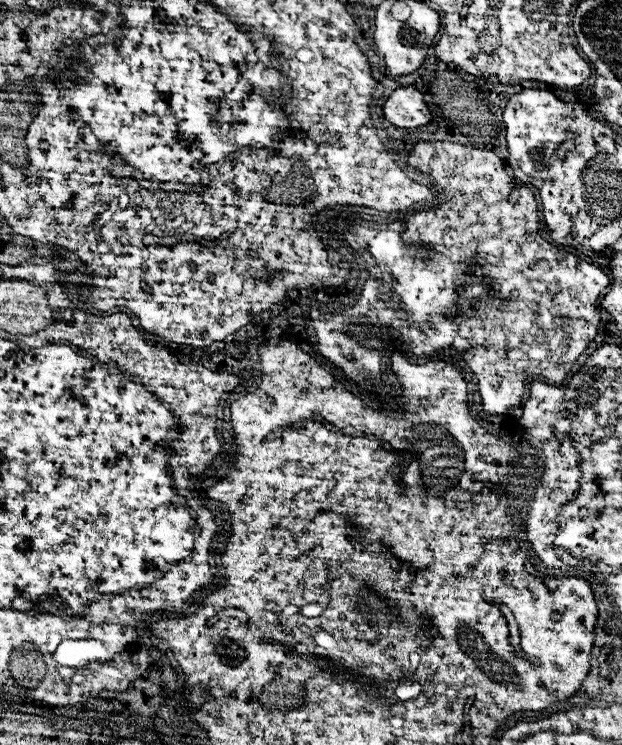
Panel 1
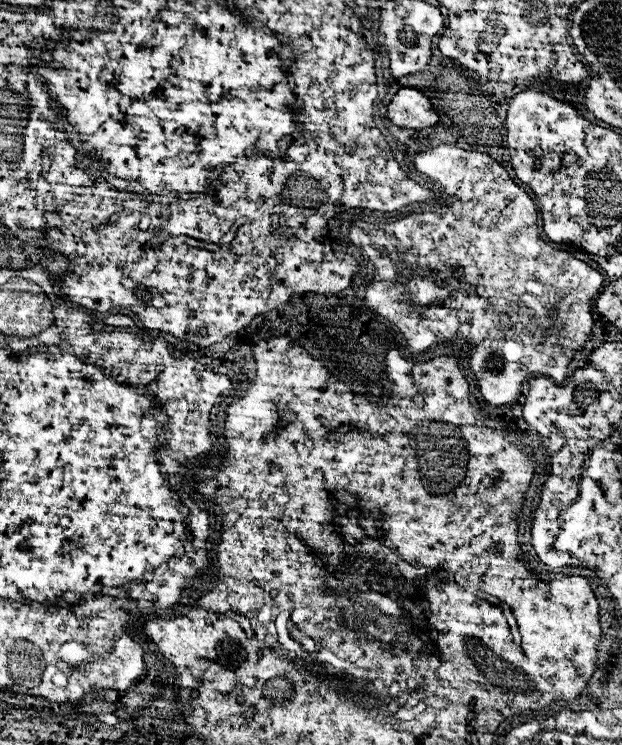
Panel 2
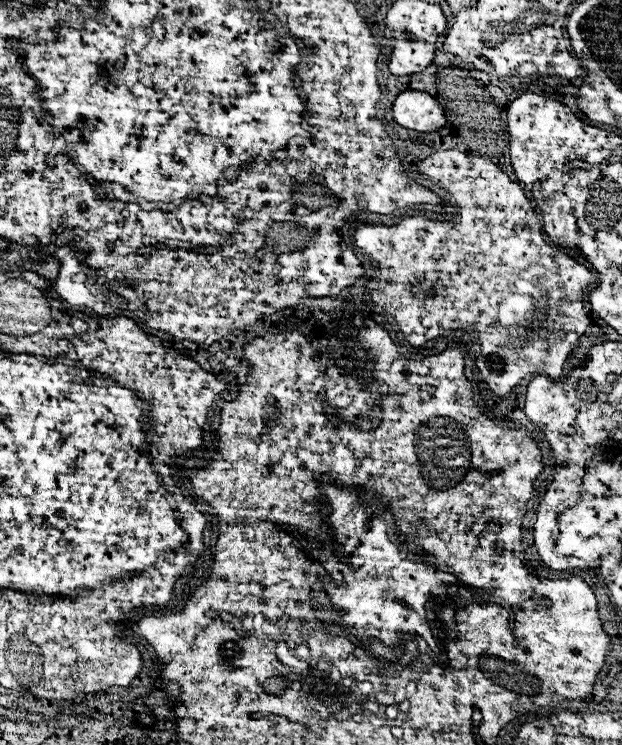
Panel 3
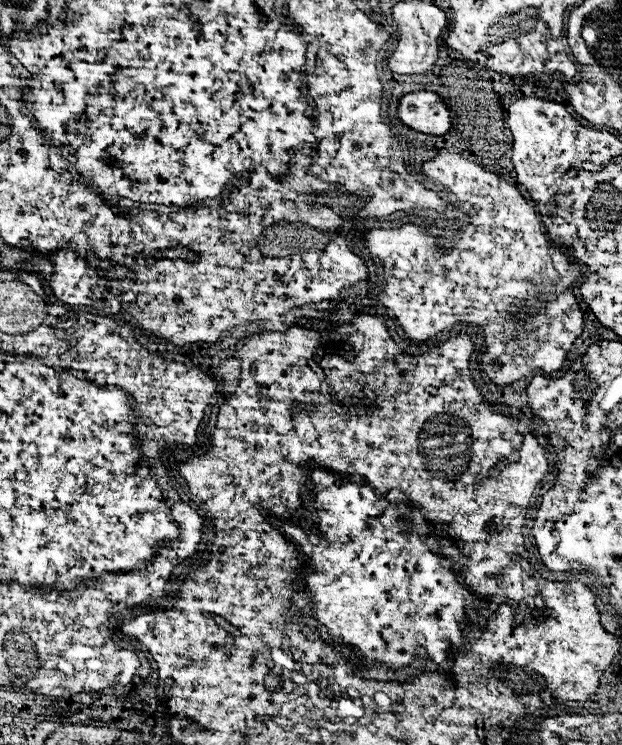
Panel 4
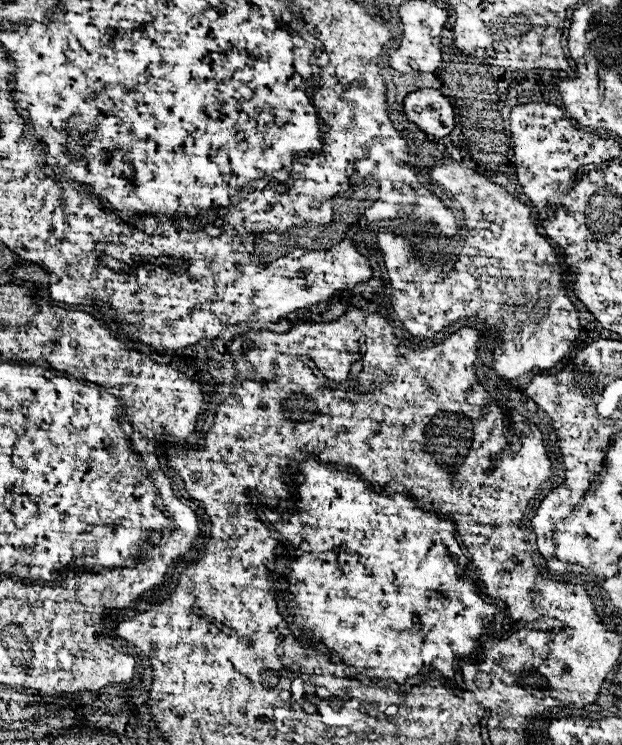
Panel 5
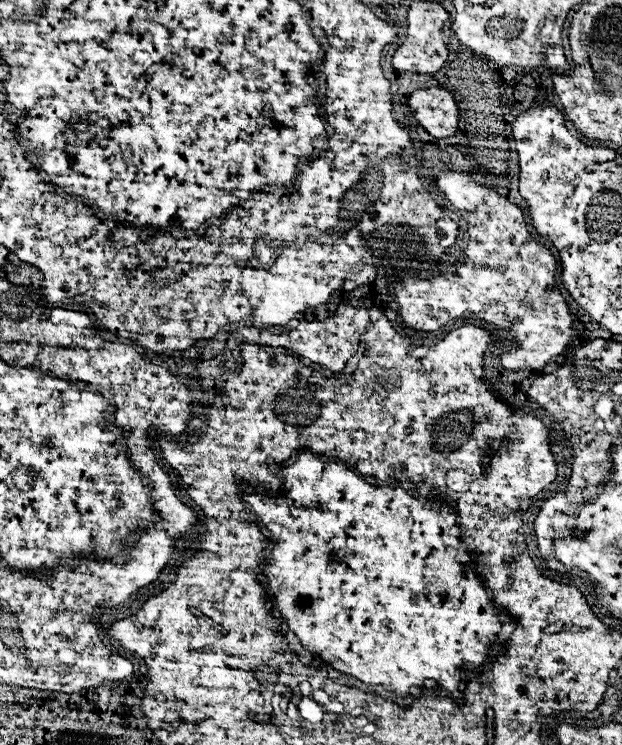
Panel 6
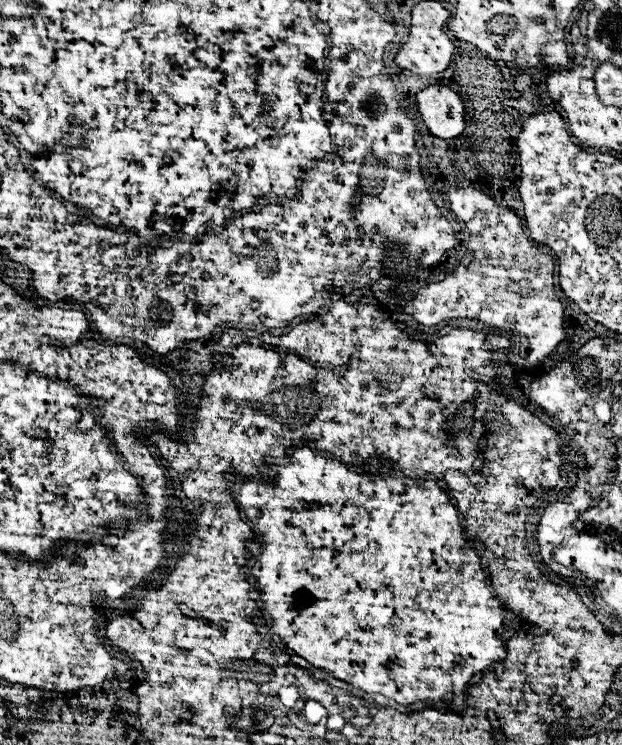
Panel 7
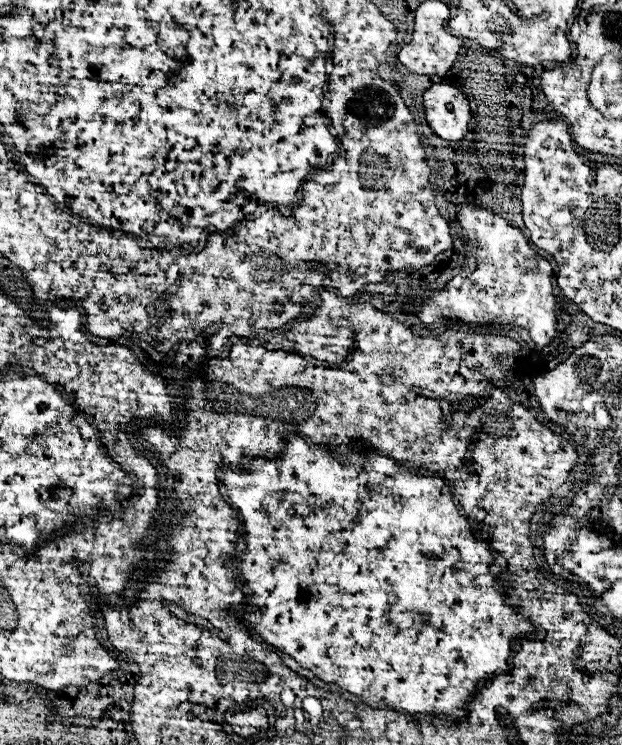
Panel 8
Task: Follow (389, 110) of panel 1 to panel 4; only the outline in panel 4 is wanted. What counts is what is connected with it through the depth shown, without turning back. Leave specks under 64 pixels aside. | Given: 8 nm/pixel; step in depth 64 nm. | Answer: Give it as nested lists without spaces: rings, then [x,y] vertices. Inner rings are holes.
[[[410,92],[400,100],[398,106],[400,120],[422,132],[432,136],[444,136],[450,130],[450,110],[444,100],[436,92]]]

